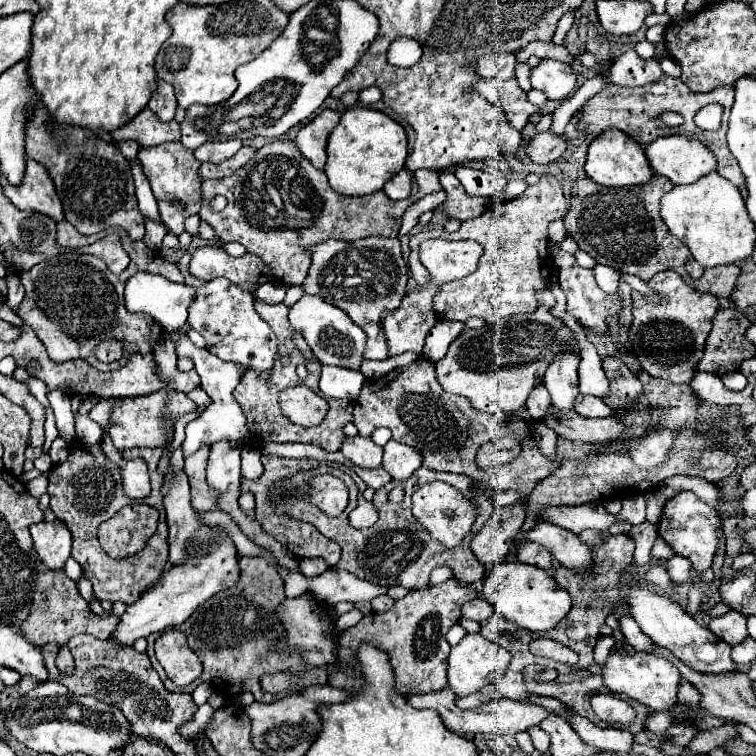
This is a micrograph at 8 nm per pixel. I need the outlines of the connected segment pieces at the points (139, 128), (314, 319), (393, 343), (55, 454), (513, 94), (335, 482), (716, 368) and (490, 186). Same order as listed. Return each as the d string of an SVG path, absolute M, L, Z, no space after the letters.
M147 107L129 125L113 131L111 135L115 143L135 141L139 147L155 147L167 141L179 141L181 127L177 121L171 121L171 123L157 121L157 117L153 117L151 109Z
M303 295L291 307L291 311L289 311L289 323L293 325L293 329L297 333L303 335L303 339L307 341L307 345L311 347L311 351L315 353L315 357L317 357L317 361L321 365L337 365L337 367L361 371L361 363L365 359L363 353L365 353L367 335L365 335L365 331L359 325L355 325L335 305L329 305L327 301L321 301L321 297Z
M437 287L421 289L407 293L401 305L389 313L383 321L383 331L387 337L389 353L401 355L405 351L421 353L425 345L425 335L435 325L435 315L431 309L431 299Z
M57 437L57 439L53 441L51 449L49 449L49 457L51 457L53 465L57 465L57 463L61 463L61 461L67 461L67 457L69 457L69 447L67 447L67 443Z
M481 79L481 81L475 85L475 89L477 89L485 99L489 99L493 105L499 105L499 107L505 111L511 127L517 129L517 131L521 131L521 129L527 125L527 121L529 121L531 115L539 113L539 107L535 107L535 105L531 105L531 103L527 101L527 95L525 95L525 91L517 85L517 81Z
M333 475L309 479L309 499L325 513L339 515L347 507L347 487Z
M735 307L719 309L707 337L703 361L697 363L695 371L707 371L721 377L725 371L735 371L741 361L755 357L755 345L745 336L745 329L750 325L749 319Z
M457 167L455 177L461 181L465 191L475 197L493 197L507 183L503 173L487 173L471 167Z

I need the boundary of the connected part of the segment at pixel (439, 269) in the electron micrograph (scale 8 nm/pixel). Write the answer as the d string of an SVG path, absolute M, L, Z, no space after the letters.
M423 241L419 247L421 263L431 273L433 283L461 279L477 269L483 249L475 241Z

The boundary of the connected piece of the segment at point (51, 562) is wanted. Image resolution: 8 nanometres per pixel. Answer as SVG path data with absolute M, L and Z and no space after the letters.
M61 521L37 523L31 529L35 551L49 569L63 569L71 557L71 533Z

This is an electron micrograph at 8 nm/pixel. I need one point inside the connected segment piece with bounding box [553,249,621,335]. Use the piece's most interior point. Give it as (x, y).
(588, 303)

